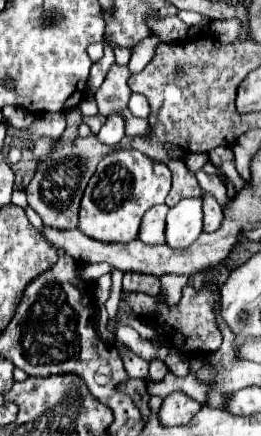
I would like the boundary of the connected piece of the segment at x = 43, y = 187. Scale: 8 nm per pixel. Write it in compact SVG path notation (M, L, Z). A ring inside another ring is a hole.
M56 141L46 159L42 159L36 167L32 181L26 187L28 205L40 215L40 219L50 227L78 227L78 207L82 193L96 171L96 165L112 151L122 149L122 143L116 147L104 145L100 141L80 141L80 143L64 143Z

